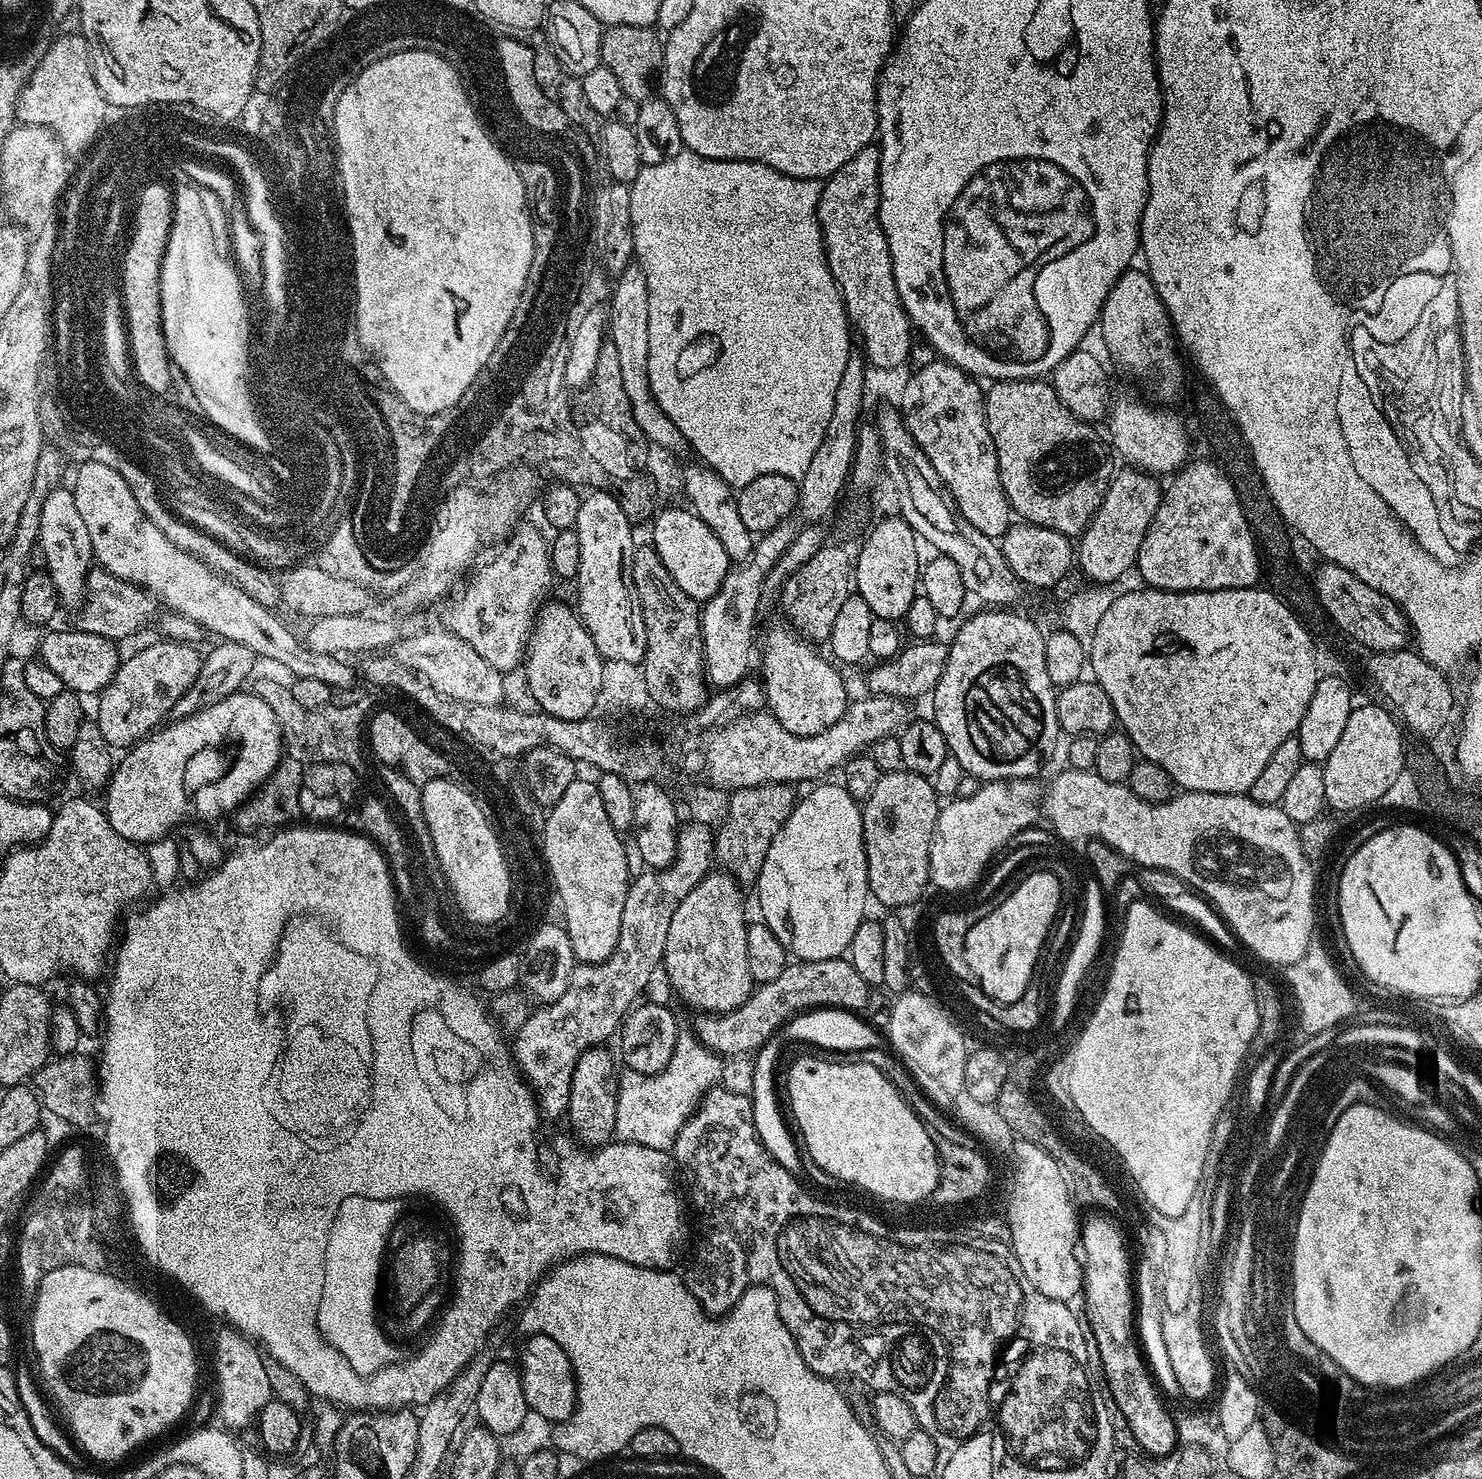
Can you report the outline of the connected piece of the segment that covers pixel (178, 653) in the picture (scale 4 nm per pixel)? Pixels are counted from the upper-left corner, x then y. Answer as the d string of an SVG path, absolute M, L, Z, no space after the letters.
M164 640L161 644L152 644L149 648L134 653L129 660L128 657L121 659L114 678L104 687L103 692L99 693L100 705L94 713L96 725L102 730L102 738L106 738L108 745L113 749L127 750L133 744L140 743L153 730L159 729L174 702L178 702L178 698L182 698L182 694L190 690L190 682L198 678L201 659L199 651L196 653L190 645L179 644L176 640Z

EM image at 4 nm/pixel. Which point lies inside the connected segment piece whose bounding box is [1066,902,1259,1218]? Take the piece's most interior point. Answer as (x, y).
(1151, 1068)

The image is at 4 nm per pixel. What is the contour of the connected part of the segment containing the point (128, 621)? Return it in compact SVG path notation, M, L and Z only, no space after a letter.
M94 566L88 572L85 596L81 610L76 618L75 629L84 633L98 634L113 642L134 635L142 629L156 612L157 599L144 588L128 583L124 579L115 578L104 568Z

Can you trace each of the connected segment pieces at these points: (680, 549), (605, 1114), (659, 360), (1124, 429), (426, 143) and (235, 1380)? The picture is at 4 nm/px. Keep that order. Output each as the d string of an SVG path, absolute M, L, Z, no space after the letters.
M668 508L655 513L651 521L652 537L650 543L656 549L658 558L662 558L662 566L670 570L670 578L690 594L690 598L697 602L707 602L718 594L722 582L726 578L730 561L726 554L726 546L718 542L714 530L702 522L696 513L684 508Z
M607 1047L587 1048L578 1060L574 1078L570 1084L570 1102L566 1120L572 1123L581 1145L601 1148L603 1144L613 1143L616 1136L616 1119L618 1118L618 1064L607 1052Z
M687 150L674 154L674 158L666 158L666 162L643 165L638 175L630 181L634 256L646 274L646 286L649 287L649 382L653 396L671 422L678 426L687 440L687 447L693 448L703 463L711 466L736 490L745 488L754 482L754 478L762 478L762 474L782 474L793 478L806 474L810 458L814 458L814 452L818 446L822 446L830 426L830 414L834 414L834 396L838 394L842 374L846 374L846 362L854 354L854 336L850 331L848 312L824 252L824 235L818 218L821 187L819 180L787 176L758 162L715 160Z
M1124 396L1121 400L1111 401L1107 424L1112 444L1125 465L1153 474L1175 474L1189 463L1188 432L1184 429L1184 420L1168 408L1155 408L1136 396Z
M434 52L418 58L384 60L382 66L368 68L367 74L360 76L359 82L352 84L352 89L344 95L344 101L338 110L336 119L336 129L338 129L338 134L334 137L336 167L343 195L343 213L347 219L348 232L351 236L357 334L359 334L366 352L374 354L378 358L379 364L384 364L384 370L390 373L390 379L395 384L395 388L400 388L404 401L408 401L408 404L412 404L412 407L417 408L420 412L427 412L428 415L439 417L454 407L474 382L474 378L478 378L482 366L486 366L490 354L494 354L494 346L500 344L503 332L510 325L510 319L507 317L511 316L514 294L520 292L520 284L524 284L524 272L528 272L528 256L532 256L532 236L528 236L528 215L524 212L524 196L520 196L520 180L516 180L516 172L512 172L512 167L509 164L504 164L504 156L500 156L500 152L496 152L496 148L492 148L492 144L488 144L488 140L484 140L484 132L480 132L480 124L476 124L476 116L472 116L472 108L468 108L468 104L464 104L464 92L460 92L460 84L456 84L456 76L452 76L452 66Z
M243 1334L218 1336L214 1340L214 1372L218 1384L218 1414L225 1427L232 1430L248 1427L259 1415L262 1406L274 1397L270 1378L266 1375L266 1362L257 1345Z

